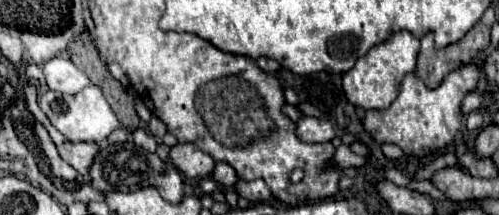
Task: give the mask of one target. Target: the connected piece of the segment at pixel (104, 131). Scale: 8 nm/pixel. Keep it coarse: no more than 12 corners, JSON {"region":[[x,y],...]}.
{"region":[[101,89],[45,91],[39,107],[73,143],[123,127]]}

